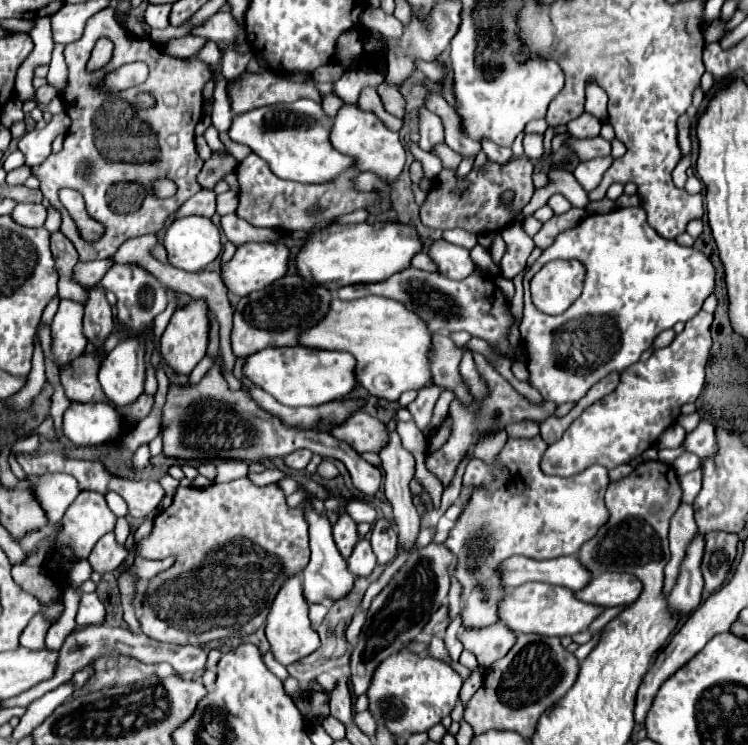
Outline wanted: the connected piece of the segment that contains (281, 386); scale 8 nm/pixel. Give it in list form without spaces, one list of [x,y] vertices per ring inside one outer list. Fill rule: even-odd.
[[[268,347],[246,357],[244,375],[288,407],[318,407],[330,401],[344,401],[358,385],[356,361],[344,351],[294,347]]]

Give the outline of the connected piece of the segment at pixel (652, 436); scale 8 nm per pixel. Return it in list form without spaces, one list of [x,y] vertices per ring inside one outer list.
[[[700,311],[696,317],[686,321],[684,331],[676,335],[668,347],[656,349],[646,363],[638,361],[628,367],[622,373],[618,387],[586,407],[574,421],[586,423],[586,431],[570,425],[562,439],[546,449],[542,471],[546,475],[572,477],[592,463],[614,469],[622,463],[630,463],[634,457],[642,455],[642,451],[650,449],[658,441],[660,433],[680,417],[680,407],[688,401],[694,403],[704,387],[706,361],[712,345],[710,325],[712,315]]]

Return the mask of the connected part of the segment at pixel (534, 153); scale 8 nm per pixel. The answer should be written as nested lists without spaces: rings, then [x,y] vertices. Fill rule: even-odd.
[[[528,133],[524,137],[524,155],[528,159],[540,159],[544,155],[544,135]]]

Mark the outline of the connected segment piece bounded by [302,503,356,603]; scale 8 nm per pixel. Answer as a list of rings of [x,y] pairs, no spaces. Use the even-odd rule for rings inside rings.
[[[312,503],[306,509],[306,521],[310,525],[310,549],[312,557],[302,573],[302,585],[304,585],[304,597],[308,603],[322,603],[322,601],[338,601],[346,597],[354,587],[354,575],[348,571],[346,561],[342,559],[340,551],[334,545],[332,539],[332,527],[326,515],[320,515],[314,511]]]

